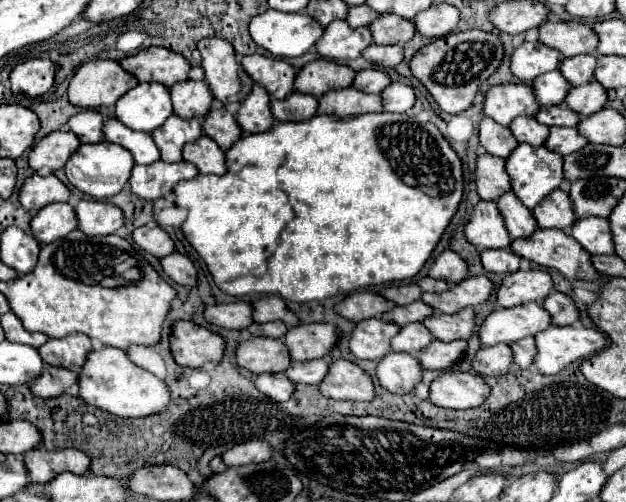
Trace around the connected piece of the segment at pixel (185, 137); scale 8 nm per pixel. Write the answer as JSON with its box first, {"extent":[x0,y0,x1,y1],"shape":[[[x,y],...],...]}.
{"extent":[152,114,202,162],"shape":[[[172,114],[160,128],[152,132],[152,138],[164,162],[180,162],[182,146],[186,142],[194,142],[200,134],[202,134],[202,128],[198,120],[184,120]]]}

